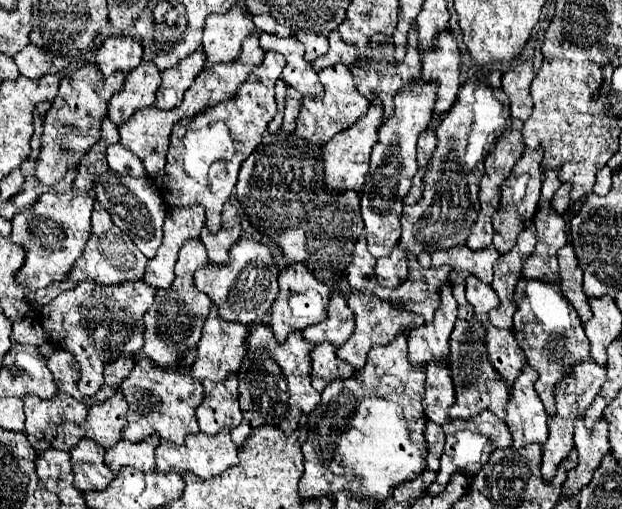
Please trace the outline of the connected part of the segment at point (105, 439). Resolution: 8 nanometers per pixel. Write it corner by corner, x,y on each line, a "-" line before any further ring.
114,395
102,405
90,407
84,423
84,433
104,449
110,449
120,441
120,429
124,425
126,425
126,401
122,395

